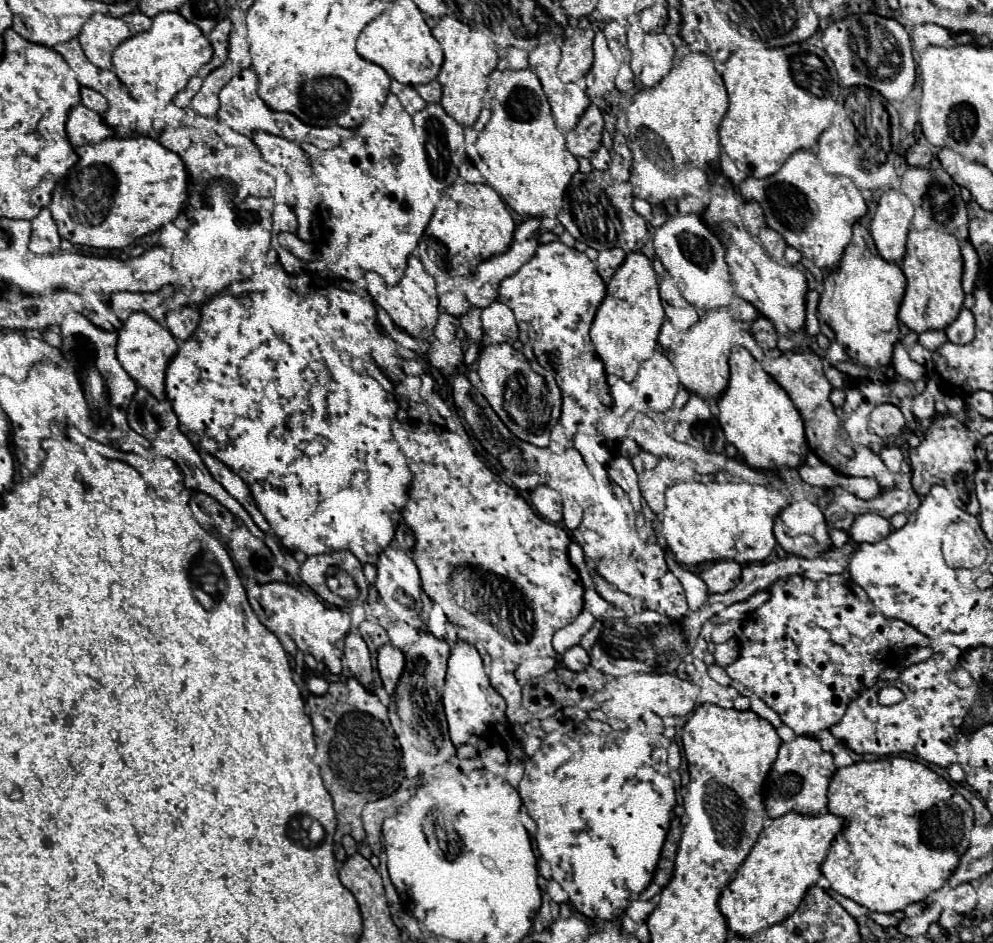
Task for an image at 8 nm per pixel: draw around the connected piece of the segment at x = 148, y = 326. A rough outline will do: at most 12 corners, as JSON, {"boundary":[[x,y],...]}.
{"boundary":[[133,311],[117,329],[117,359],[155,397],[179,339]]}

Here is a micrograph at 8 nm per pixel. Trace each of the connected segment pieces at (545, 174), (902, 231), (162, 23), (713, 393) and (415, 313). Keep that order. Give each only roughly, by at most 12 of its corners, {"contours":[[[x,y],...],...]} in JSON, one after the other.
{"contours":[[[533,69],[489,91],[477,167],[519,215],[557,217],[579,169]],[[887,189],[871,221],[885,259],[901,259],[915,209],[911,199]],[[179,13],[113,49],[125,87],[155,89],[165,107],[211,59]],[[709,309],[673,349],[679,381],[701,397],[729,383],[737,321]],[[417,255],[387,285],[365,273],[369,295],[413,337],[433,331],[439,295]]]}

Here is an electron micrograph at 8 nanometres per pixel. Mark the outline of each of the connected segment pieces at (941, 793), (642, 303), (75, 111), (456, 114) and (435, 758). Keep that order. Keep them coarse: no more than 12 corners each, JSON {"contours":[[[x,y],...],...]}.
{"contours":[[[897,755],[831,773],[849,855],[821,875],[867,911],[947,883],[971,805]],[[643,253],[611,277],[589,327],[607,375],[631,383],[665,319]],[[81,103],[69,109],[65,135],[73,147],[115,131]],[[443,15],[441,107],[473,125],[487,105],[497,45]],[[449,643],[405,651],[389,699],[407,777],[455,753],[439,693]]]}

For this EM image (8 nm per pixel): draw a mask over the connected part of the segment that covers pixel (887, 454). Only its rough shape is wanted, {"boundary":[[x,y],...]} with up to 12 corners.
{"boundary":[[895,445],[885,447],[879,457],[897,473],[901,469],[901,451]]}

